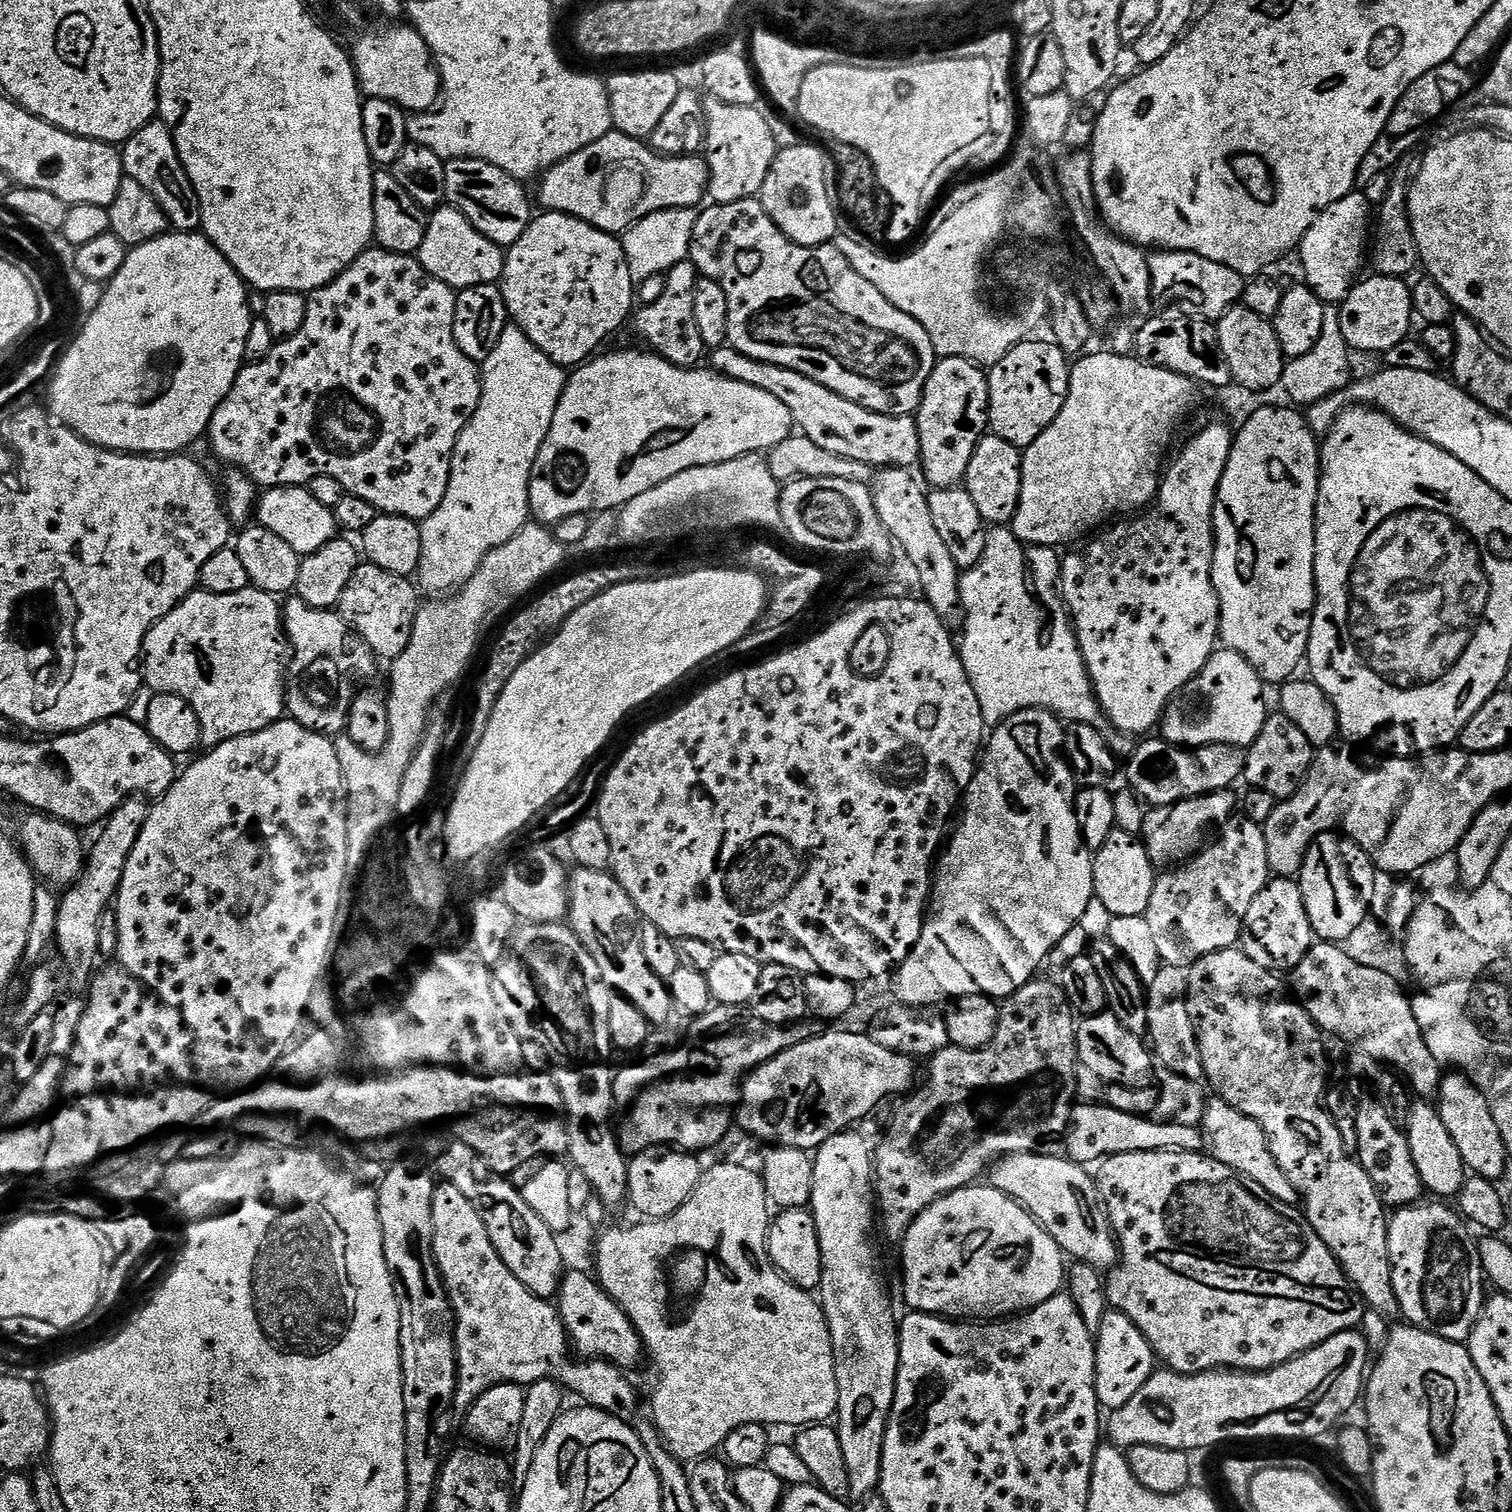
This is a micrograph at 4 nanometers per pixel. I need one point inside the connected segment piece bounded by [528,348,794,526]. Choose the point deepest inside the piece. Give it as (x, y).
(626, 422)

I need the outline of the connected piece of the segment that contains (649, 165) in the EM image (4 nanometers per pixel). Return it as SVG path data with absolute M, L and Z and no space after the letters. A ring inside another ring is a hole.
M618 131L606 133L601 140L570 154L544 173L540 184L540 200L549 212L565 212L577 216L603 232L623 234L651 212L671 208L696 208L708 196L708 161L703 155L661 156L644 140L636 140Z

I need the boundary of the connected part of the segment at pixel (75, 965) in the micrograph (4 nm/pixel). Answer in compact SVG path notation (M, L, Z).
M139 794L129 796L120 803L111 816L103 821L99 829L100 837L97 838L92 852L90 848L87 853L84 872L60 896L54 948L68 959L67 979L69 976L73 986L81 990L87 989L93 979L92 959L100 948L100 923L104 920L104 911L107 908L109 911L116 891L120 888L126 858L130 856L130 850L134 848L134 842L138 840L138 834L146 824L149 807L149 801Z

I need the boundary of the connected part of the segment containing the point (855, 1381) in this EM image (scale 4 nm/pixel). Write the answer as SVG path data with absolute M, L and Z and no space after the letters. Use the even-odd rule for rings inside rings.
M856 1131L834 1134L834 1138L815 1149L810 1211L818 1226L822 1254L818 1299L828 1319L836 1359L838 1419L834 1427L842 1442L842 1458L846 1458L851 1499L860 1502L880 1486L882 1448L896 1393L900 1333L898 1315L880 1277L876 1244L872 1241L872 1231L878 1228L874 1211L874 1148Z

